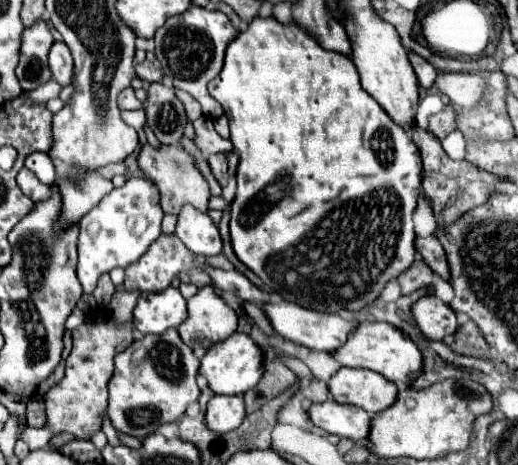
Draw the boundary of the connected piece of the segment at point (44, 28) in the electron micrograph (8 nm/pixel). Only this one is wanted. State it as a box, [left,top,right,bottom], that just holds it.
[16,19,54,91]

